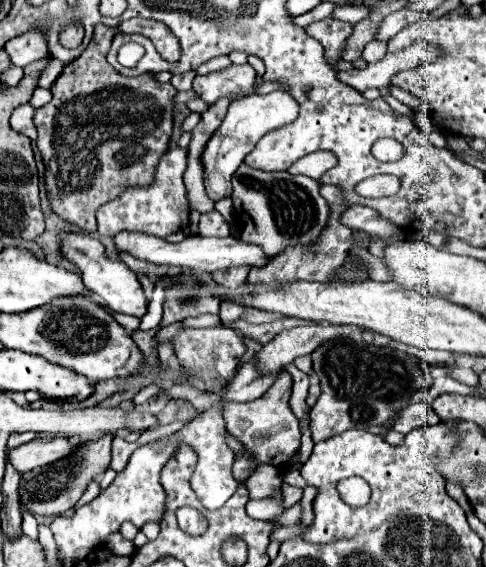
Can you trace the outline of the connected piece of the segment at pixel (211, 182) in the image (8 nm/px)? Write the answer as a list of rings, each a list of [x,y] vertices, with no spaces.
[[[276,90],[276,92],[264,94],[264,96],[250,94],[250,96],[244,96],[240,100],[234,100],[228,108],[228,114],[226,114],[222,126],[214,132],[212,140],[208,140],[204,154],[202,154],[202,162],[206,168],[206,174],[204,174],[206,194],[214,202],[218,202],[222,198],[230,198],[232,196],[230,178],[238,170],[238,166],[242,164],[244,156],[248,152],[252,152],[252,148],[258,144],[258,140],[266,132],[276,130],[284,124],[290,124],[292,120],[296,120],[296,116],[298,116],[298,102],[286,90]]]

